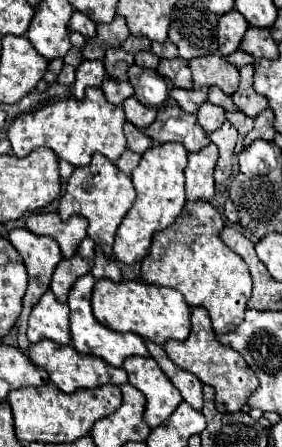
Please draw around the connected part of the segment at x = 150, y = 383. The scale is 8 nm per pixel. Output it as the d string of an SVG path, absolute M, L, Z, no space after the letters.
M128 357L122 363L122 369L128 373L128 383L144 393L144 421L152 429L162 425L182 403L178 389L166 379L166 375L152 357Z

